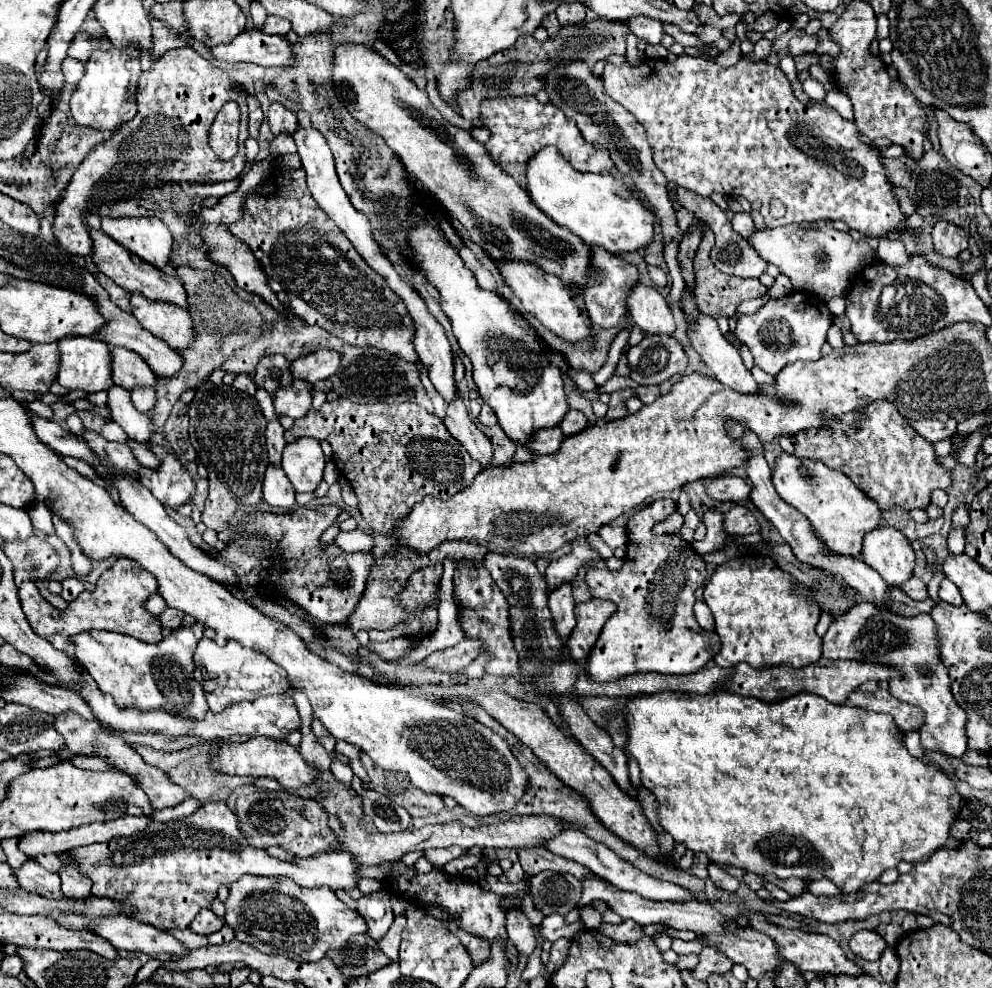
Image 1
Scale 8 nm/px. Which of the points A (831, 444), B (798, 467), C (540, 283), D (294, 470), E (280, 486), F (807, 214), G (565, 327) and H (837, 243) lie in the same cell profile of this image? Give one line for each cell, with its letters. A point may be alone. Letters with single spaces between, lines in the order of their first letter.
A
B
C G
D
E
F
H

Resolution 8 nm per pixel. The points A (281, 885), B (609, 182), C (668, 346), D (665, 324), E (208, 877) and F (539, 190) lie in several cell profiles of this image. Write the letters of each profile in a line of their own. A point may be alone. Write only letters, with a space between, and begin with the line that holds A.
A
B F
C
D
E

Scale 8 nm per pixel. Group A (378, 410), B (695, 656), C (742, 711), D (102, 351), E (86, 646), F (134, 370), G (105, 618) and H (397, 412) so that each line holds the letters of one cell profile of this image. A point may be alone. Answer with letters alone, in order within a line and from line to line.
A H
B
C
D
E
F
G

